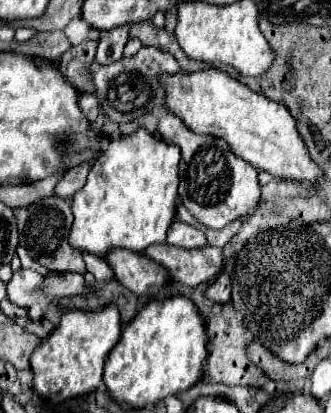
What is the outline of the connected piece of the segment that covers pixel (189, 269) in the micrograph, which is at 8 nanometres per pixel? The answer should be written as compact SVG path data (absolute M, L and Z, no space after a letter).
M162 242L162 244L150 246L148 252L144 254L164 264L170 270L172 280L186 286L198 286L210 280L224 266L222 250L214 246L182 248L182 246L172 246L168 242Z

